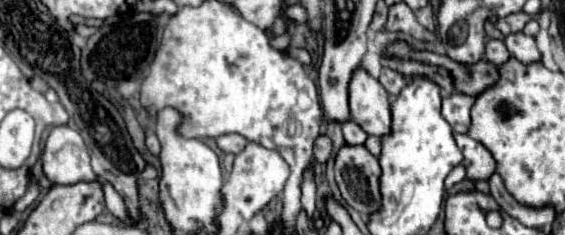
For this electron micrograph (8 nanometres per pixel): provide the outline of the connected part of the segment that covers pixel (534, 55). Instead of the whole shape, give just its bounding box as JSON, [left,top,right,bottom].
[503,33,541,63]

